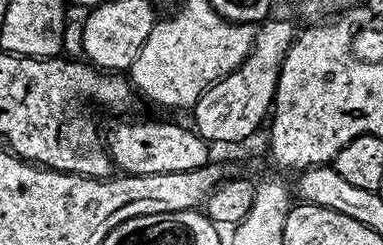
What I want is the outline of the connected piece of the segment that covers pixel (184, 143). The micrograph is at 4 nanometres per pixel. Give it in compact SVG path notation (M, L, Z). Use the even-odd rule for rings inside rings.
M145 120L142 124L117 124L109 132L107 151L110 160L122 173L131 176L143 174L180 174L182 170L199 170L210 163L209 148L192 127L181 124L160 124Z

